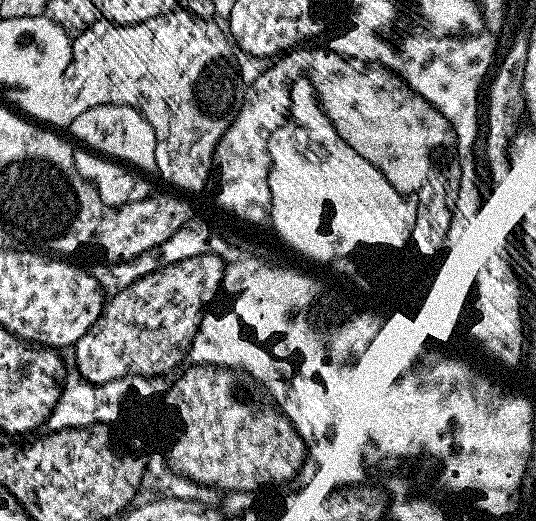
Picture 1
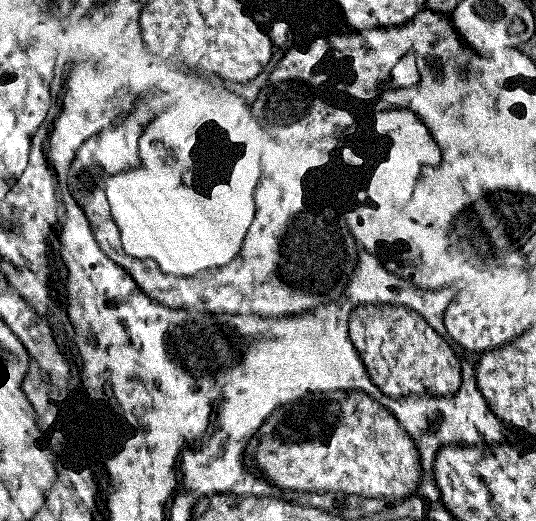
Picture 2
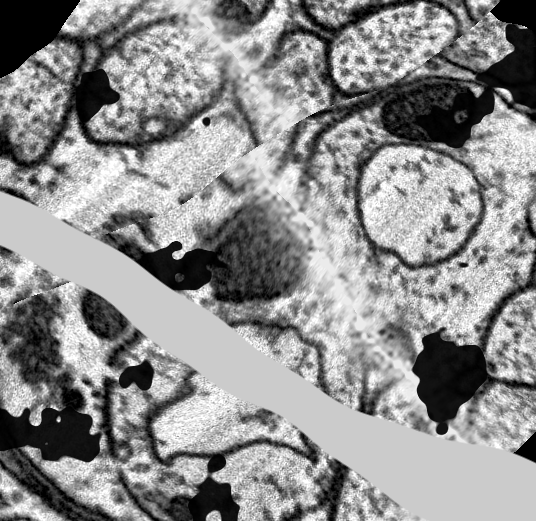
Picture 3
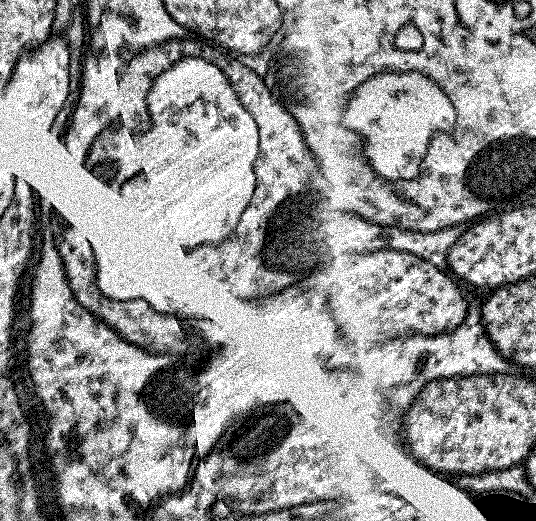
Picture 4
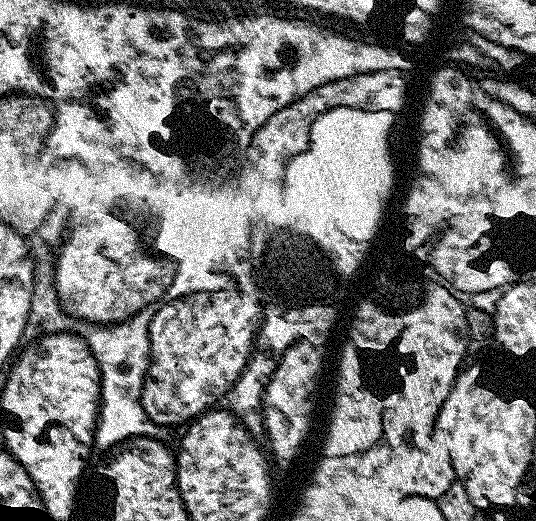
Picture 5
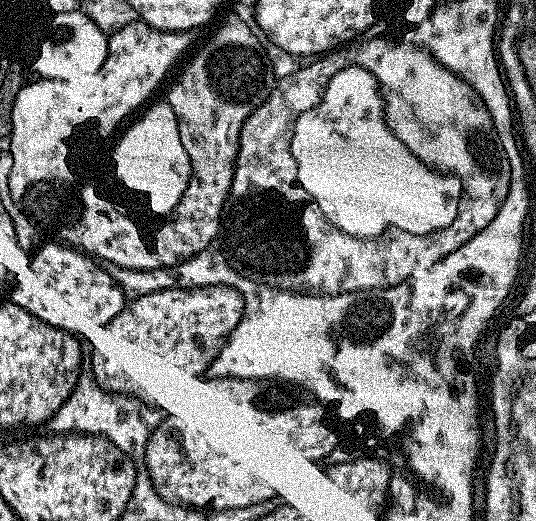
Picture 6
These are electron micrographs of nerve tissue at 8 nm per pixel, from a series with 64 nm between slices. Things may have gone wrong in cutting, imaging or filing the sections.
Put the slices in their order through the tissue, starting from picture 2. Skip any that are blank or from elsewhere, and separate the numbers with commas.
2, 4, 5, 6, 1, 3

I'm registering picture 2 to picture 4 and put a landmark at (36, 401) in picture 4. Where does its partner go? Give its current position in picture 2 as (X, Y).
(71, 349)

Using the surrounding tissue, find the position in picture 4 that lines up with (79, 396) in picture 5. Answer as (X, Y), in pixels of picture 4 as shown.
(452, 400)

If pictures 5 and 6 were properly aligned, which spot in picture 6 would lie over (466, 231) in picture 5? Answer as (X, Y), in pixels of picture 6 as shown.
(332, 31)

